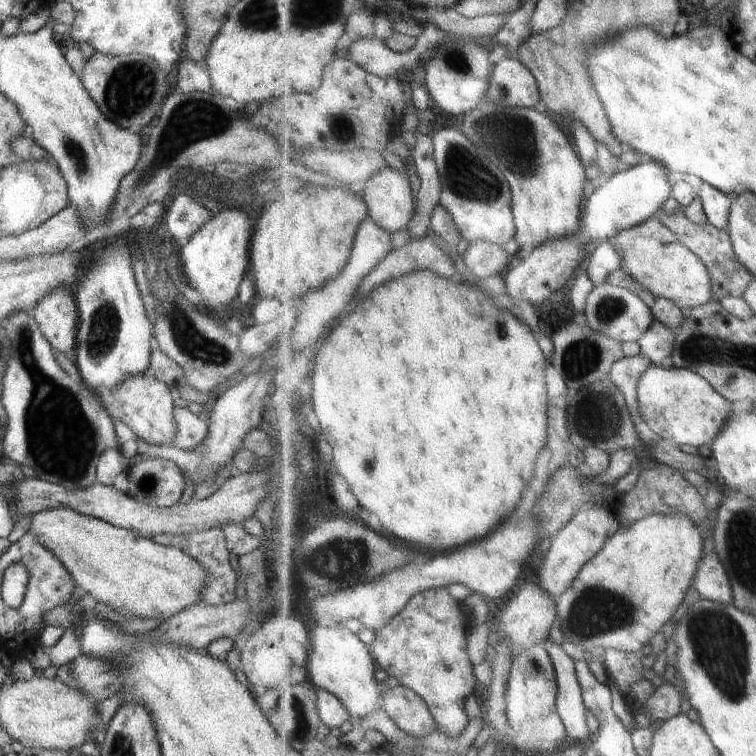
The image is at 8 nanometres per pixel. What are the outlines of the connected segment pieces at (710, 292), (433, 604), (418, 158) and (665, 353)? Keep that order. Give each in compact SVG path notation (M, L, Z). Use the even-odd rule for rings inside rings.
M660 215L614 236L612 244L622 254L622 269L630 272L636 285L651 292L656 299L668 298L680 308L692 309L718 301L708 267L689 246L681 243L680 236L662 222Z
M438 587L416 595L404 612L395 616L386 628L376 632L377 639L370 645L378 665L426 700L439 724L440 733L444 732L450 738L466 735L470 724L470 716L466 713L466 700L468 696L475 694L479 683L474 672L474 662L468 654L472 628L472 616L464 610L462 601L456 600L448 588Z
M426 134L416 135L416 145L412 150L415 166L422 181L417 196L417 212L413 218L409 234L411 240L422 240L432 226L434 212L442 200L442 175L436 162L435 137Z
M657 320L639 342L641 354L650 358L654 365L662 366L669 356L673 356L676 341L677 332Z

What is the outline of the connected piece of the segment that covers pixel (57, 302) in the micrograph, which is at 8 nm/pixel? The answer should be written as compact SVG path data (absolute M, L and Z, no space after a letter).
M56 288L38 300L32 315L55 352L66 354L75 348L79 314L71 288Z

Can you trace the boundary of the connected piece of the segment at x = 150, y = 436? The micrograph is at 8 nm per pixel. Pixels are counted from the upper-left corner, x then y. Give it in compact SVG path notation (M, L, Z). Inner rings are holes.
M134 374L134 376L126 376L122 384L112 388L109 394L116 402L121 403L115 416L124 422L140 440L152 446L173 444L176 438L176 422L172 416L174 398L164 382L156 377L146 378L144 374Z

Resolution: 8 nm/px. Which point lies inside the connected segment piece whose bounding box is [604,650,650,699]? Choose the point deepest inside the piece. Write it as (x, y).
(627, 669)

